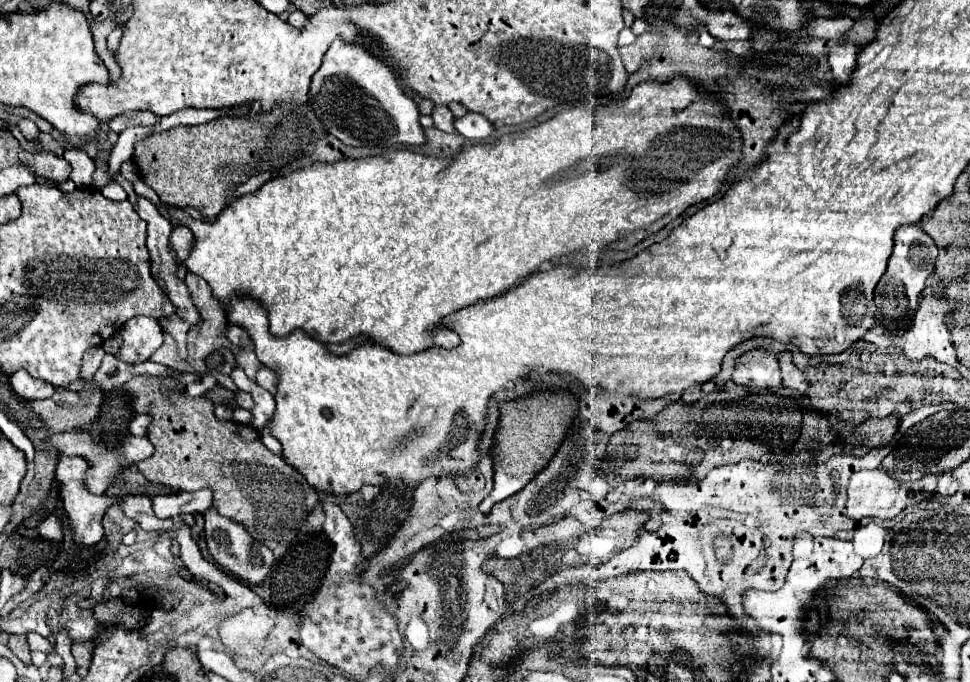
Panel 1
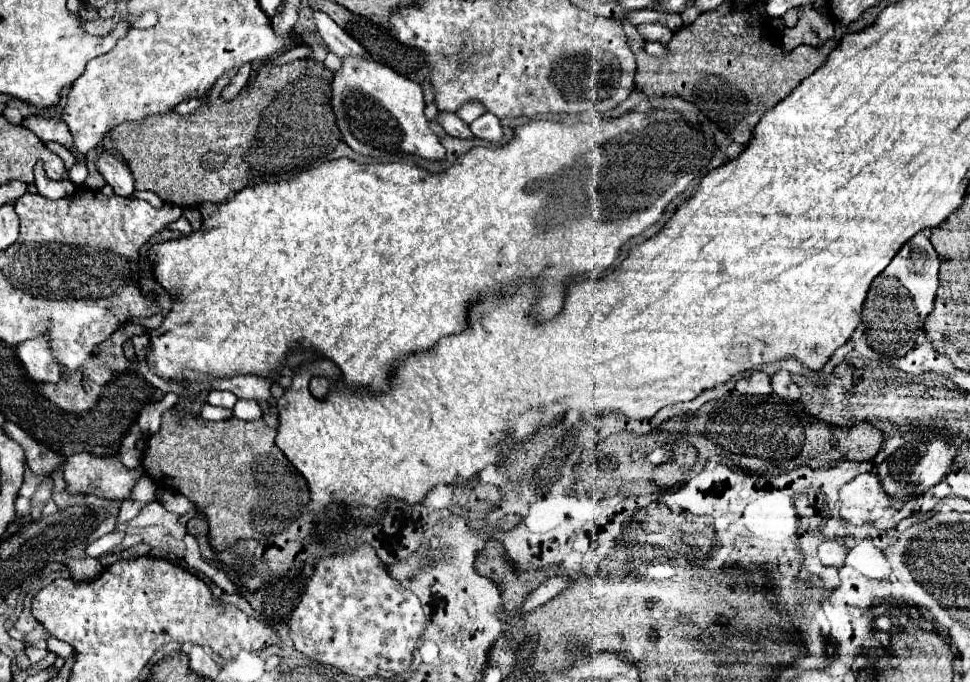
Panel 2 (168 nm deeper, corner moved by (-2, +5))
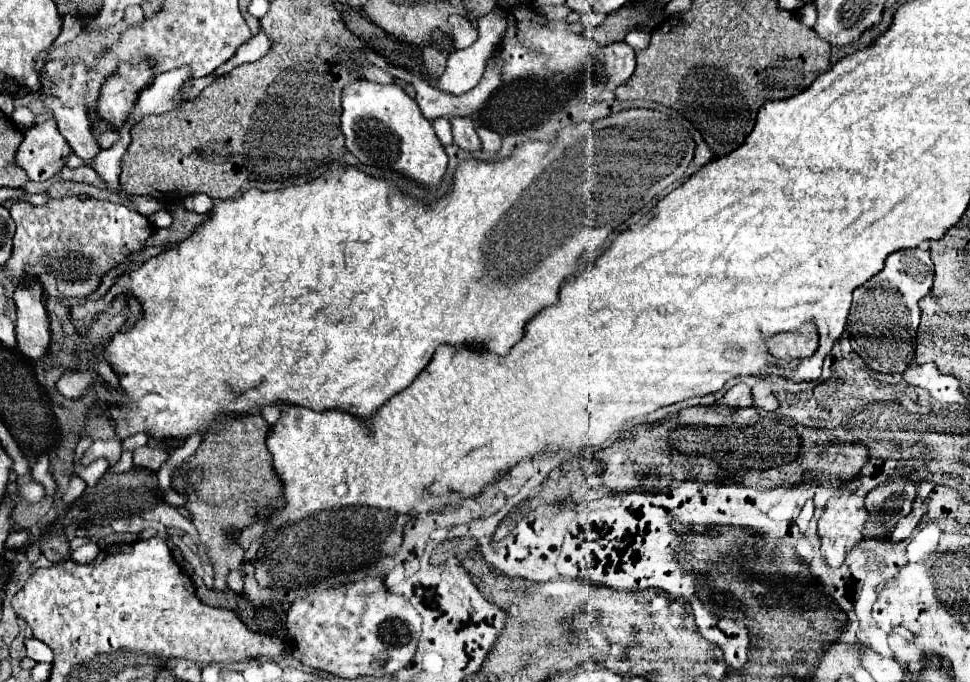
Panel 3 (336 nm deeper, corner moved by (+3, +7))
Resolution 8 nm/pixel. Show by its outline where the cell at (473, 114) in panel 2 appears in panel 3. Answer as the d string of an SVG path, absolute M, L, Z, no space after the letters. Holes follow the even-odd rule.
M494 50L487 60L481 82L473 90L460 96L439 92L437 88L429 86L423 78L405 74L405 80L409 84L413 84L413 88L417 92L415 102L419 104L423 116L427 120L435 120L439 116L466 117L469 116L469 112L475 112L477 108L481 108L481 104L485 104L485 100L489 100L491 92L501 84L501 68L497 66L495 52Z

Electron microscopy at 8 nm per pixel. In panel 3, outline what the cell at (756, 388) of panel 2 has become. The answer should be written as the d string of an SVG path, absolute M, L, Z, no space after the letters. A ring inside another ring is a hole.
M739 382L739 384L731 386L731 388L723 394L723 398L721 398L719 402L725 404L725 406L729 406L729 408L747 408L747 406L753 404L751 388L749 388L747 384Z

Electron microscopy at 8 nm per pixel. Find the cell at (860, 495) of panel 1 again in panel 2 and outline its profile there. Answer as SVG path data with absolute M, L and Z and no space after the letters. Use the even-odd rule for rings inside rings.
M858 474L852 482L844 484L840 488L840 518L856 524L856 526L862 526L866 522L872 522L876 528L880 530L888 530L888 528L894 528L902 518L910 516L912 512L918 510L918 504L920 504L920 498L922 496L906 496L906 498L896 498L896 496L890 496L884 492L880 480L876 474Z

